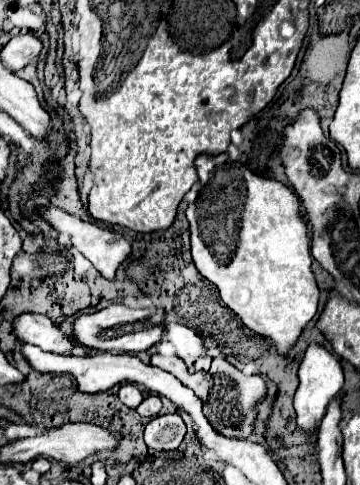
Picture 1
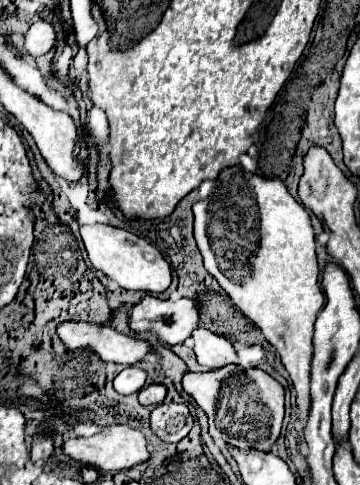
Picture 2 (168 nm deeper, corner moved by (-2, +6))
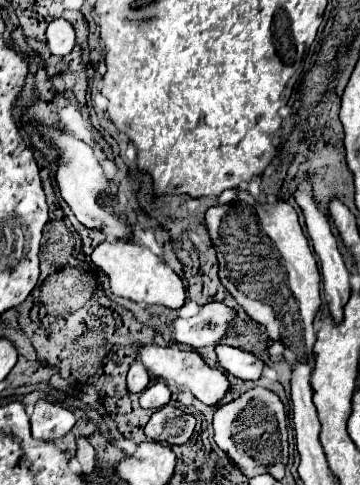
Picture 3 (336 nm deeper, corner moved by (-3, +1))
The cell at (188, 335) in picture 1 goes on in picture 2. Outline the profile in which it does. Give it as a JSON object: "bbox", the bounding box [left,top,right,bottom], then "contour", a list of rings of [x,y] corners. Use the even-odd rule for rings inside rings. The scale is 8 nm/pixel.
{"bbox":[191,327,239,369],"contour":[[[203,327],[195,329],[191,339],[195,341],[195,355],[197,355],[199,365],[205,365],[209,369],[219,369],[219,367],[225,367],[231,363],[235,363],[235,365],[239,363],[237,351],[229,339],[217,335],[217,333],[211,333]]]}

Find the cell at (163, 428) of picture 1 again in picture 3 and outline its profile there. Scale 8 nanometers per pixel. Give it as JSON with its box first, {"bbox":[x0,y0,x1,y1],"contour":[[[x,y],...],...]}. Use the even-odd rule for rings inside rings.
{"bbox":[144,404,196,446],"contour":[[[166,404],[152,414],[144,432],[150,440],[174,446],[174,444],[186,444],[194,432],[194,426],[196,418],[192,414],[184,414],[180,408]]]}

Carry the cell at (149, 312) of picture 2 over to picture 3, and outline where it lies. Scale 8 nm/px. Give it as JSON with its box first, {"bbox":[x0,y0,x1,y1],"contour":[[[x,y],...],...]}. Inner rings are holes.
{"bbox":[170,302,234,348],"contour":[[[208,302],[200,308],[196,316],[176,318],[170,322],[170,332],[178,344],[188,348],[204,348],[218,344],[228,330],[228,322],[234,318],[234,310],[220,304]]]}

